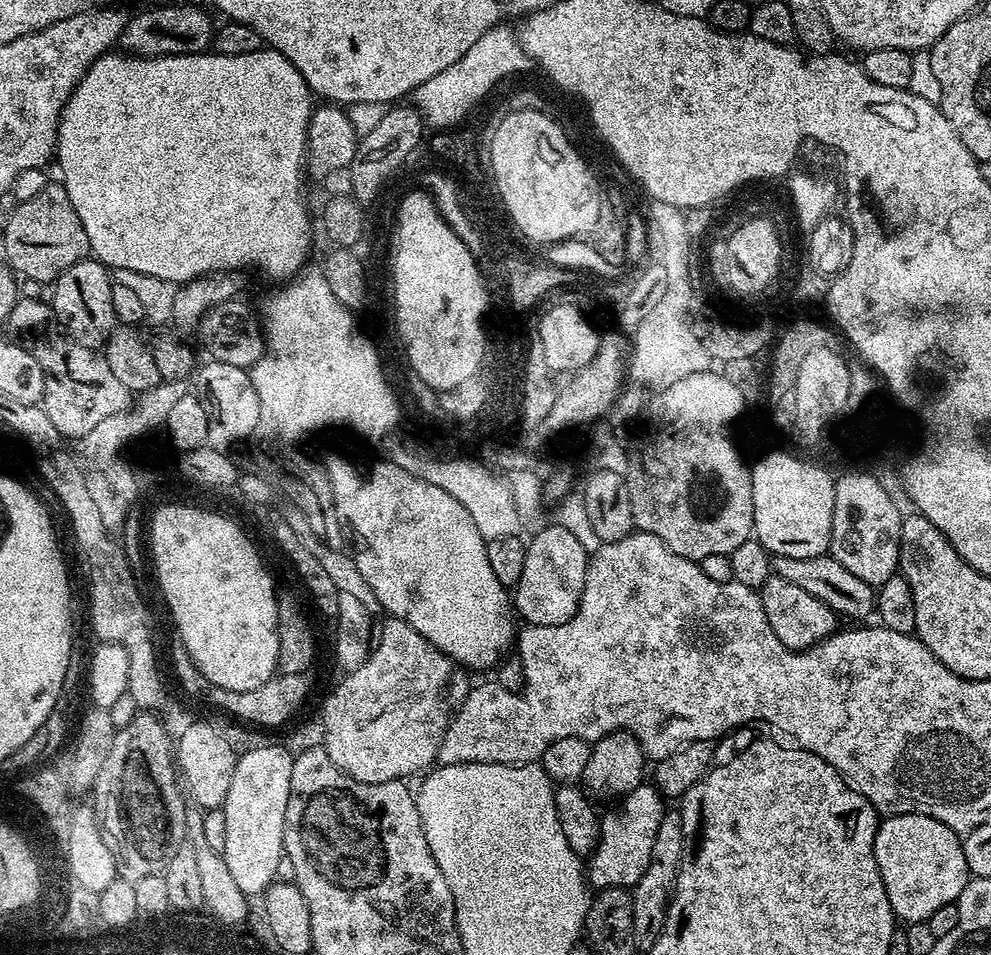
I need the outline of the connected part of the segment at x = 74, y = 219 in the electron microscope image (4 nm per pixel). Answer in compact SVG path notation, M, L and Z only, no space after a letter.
M63 183L48 184L37 196L24 200L12 212L12 217L4 224L4 256L6 264L17 277L26 280L37 280L38 283L48 286L56 281L70 266L89 259L90 249L86 226L82 226L82 218L78 218L78 210L68 197L68 191Z

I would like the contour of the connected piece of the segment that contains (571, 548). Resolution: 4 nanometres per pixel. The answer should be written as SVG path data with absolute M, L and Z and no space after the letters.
M552 522L533 540L527 541L526 562L522 578L514 589L514 608L528 619L529 625L558 626L570 622L580 608L580 599L586 586L586 570L590 555L569 530Z

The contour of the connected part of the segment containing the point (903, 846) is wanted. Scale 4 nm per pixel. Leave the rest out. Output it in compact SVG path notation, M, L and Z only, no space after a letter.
M902 814L885 816L879 821L874 838L874 858L886 886L886 898L890 898L893 916L908 924L922 924L941 906L955 904L967 886L970 873L966 866L966 854L961 837L951 828L926 814Z

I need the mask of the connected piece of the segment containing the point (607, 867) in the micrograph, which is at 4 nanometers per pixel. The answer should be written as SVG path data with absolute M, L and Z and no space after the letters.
M641 782L637 788L629 792L619 801L617 808L612 808L608 813L600 816L600 837L596 843L595 852L586 860L586 879L593 889L636 887L638 878L646 874L646 866L650 866L650 850L654 850L654 834L658 834L658 826L662 826L662 818L666 811L665 797L651 783Z

